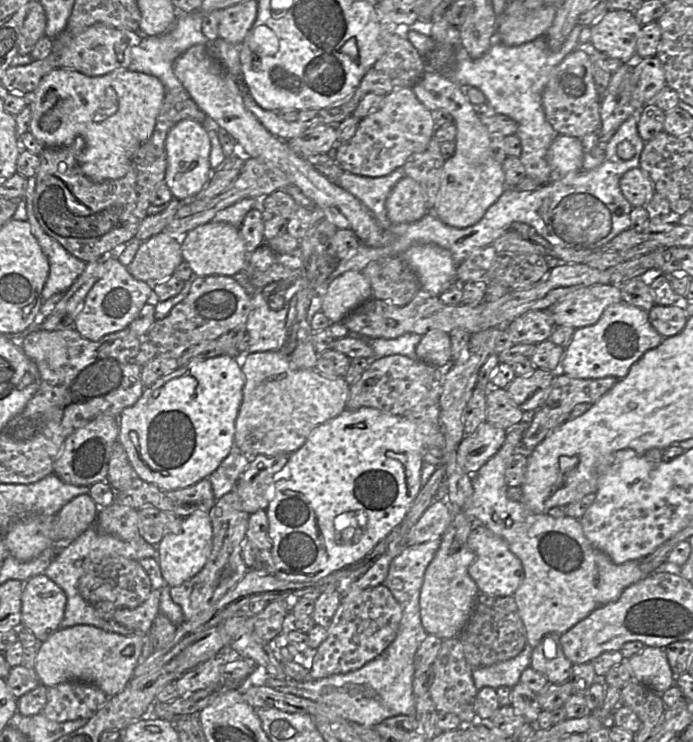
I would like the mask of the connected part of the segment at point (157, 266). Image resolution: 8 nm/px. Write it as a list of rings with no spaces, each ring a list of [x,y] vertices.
[[[162,231],[141,243],[127,270],[135,279],[155,285],[170,278],[182,261],[181,245]]]

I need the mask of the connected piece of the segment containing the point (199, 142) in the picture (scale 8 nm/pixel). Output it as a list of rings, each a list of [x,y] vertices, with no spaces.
[[[183,119],[168,132],[165,141],[167,169],[165,182],[174,198],[190,201],[208,183],[213,170],[210,166],[211,145],[207,129],[191,119]]]

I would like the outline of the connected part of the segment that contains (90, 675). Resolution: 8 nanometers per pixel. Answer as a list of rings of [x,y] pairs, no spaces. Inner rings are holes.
[[[75,625],[69,628],[58,629],[46,641],[39,643],[34,670],[40,683],[46,687],[78,680],[96,685],[108,697],[111,697],[120,693],[133,678],[134,670],[139,664],[139,657],[146,639],[146,634],[143,633],[125,636],[107,632],[92,625]]]

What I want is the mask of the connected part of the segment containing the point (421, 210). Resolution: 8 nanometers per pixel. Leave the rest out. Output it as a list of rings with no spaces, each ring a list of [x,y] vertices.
[[[405,176],[391,190],[386,211],[393,224],[420,220],[429,212],[424,190],[417,181]]]

